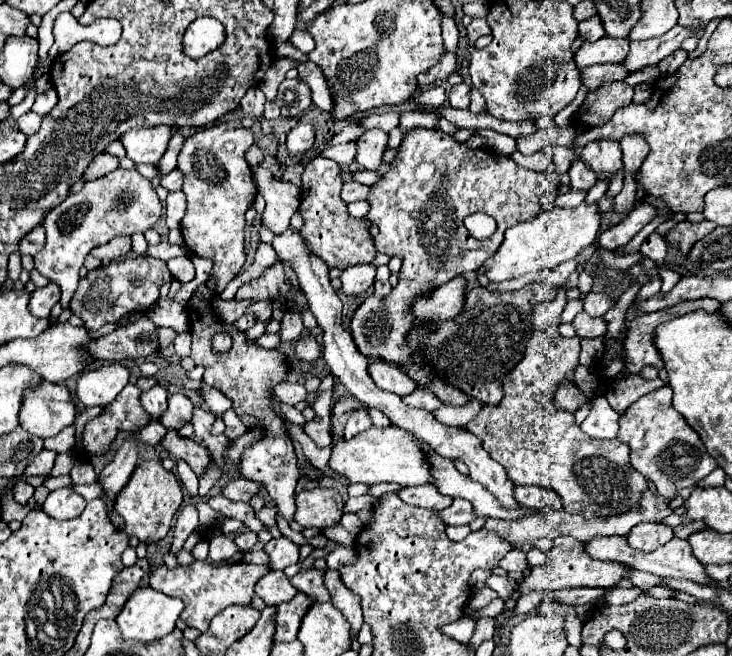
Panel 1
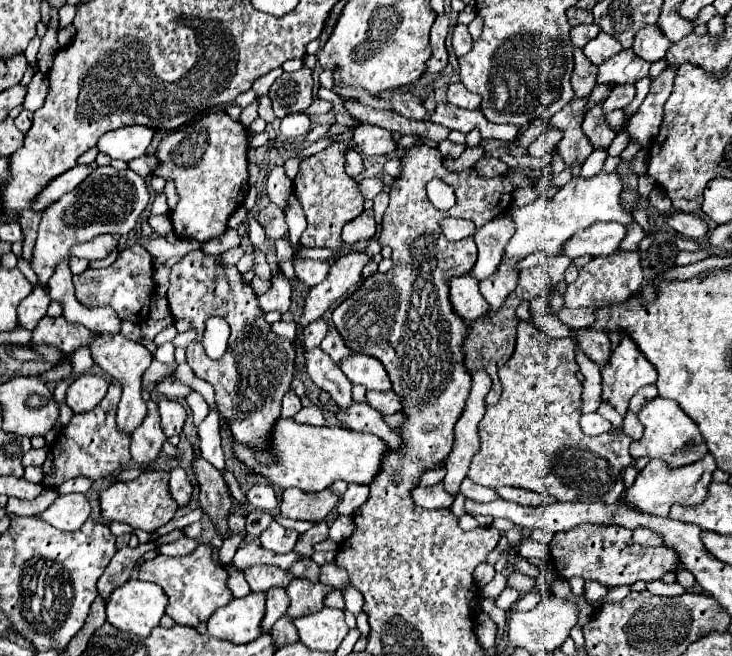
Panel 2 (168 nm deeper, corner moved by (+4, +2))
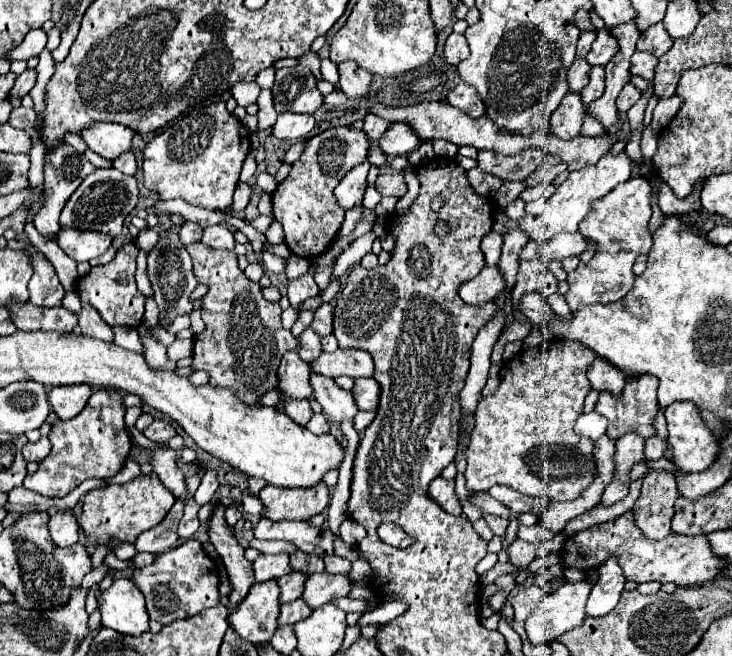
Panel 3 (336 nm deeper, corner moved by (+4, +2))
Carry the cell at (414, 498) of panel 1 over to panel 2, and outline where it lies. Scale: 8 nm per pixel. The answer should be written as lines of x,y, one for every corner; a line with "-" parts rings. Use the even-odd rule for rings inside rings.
440,484
434,486
418,486
412,492
412,498
416,502
416,506
420,508
450,508
450,504
454,502
454,496
450,492
446,492
446,488

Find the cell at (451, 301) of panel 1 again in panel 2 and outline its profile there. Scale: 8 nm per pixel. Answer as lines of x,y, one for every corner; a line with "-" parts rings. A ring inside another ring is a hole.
464,274
450,282
450,302
464,320
476,320
488,310
488,302
482,298
478,278

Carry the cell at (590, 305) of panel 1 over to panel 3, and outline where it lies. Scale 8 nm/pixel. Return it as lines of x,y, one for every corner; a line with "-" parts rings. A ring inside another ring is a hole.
530,292
530,294
522,296
520,310
522,310
522,314
526,314
526,316
532,320
534,326
540,326
540,324
544,324
546,320
554,318
552,308
546,304
544,296
538,294
538,292

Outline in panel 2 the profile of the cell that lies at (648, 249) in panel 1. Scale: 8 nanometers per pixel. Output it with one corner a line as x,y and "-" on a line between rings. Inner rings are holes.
600,170
594,178
582,178
574,176
562,190
558,190
552,198
540,196
536,202
526,204
526,206
512,206
512,220
516,224
516,232
510,238
510,242
504,248
506,258
518,258
522,260
524,256
542,250
550,256
560,254
562,246
566,240
572,238
576,230
588,228
596,222
620,222
620,224
630,224
634,218
626,214
620,206
620,192
622,192
622,180
620,174

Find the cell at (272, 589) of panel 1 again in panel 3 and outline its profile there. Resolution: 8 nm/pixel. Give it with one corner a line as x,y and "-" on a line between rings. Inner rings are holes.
262,554
256,558
254,566
254,582
268,582
268,580
276,580
284,574
290,574
290,562
286,554

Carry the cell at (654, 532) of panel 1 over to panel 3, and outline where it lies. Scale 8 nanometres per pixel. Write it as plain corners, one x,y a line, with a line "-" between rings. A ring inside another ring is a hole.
652,472
644,478
640,498
632,512
636,526
650,540
664,540
672,534
670,518
674,514
674,500
678,490
674,486
672,472

